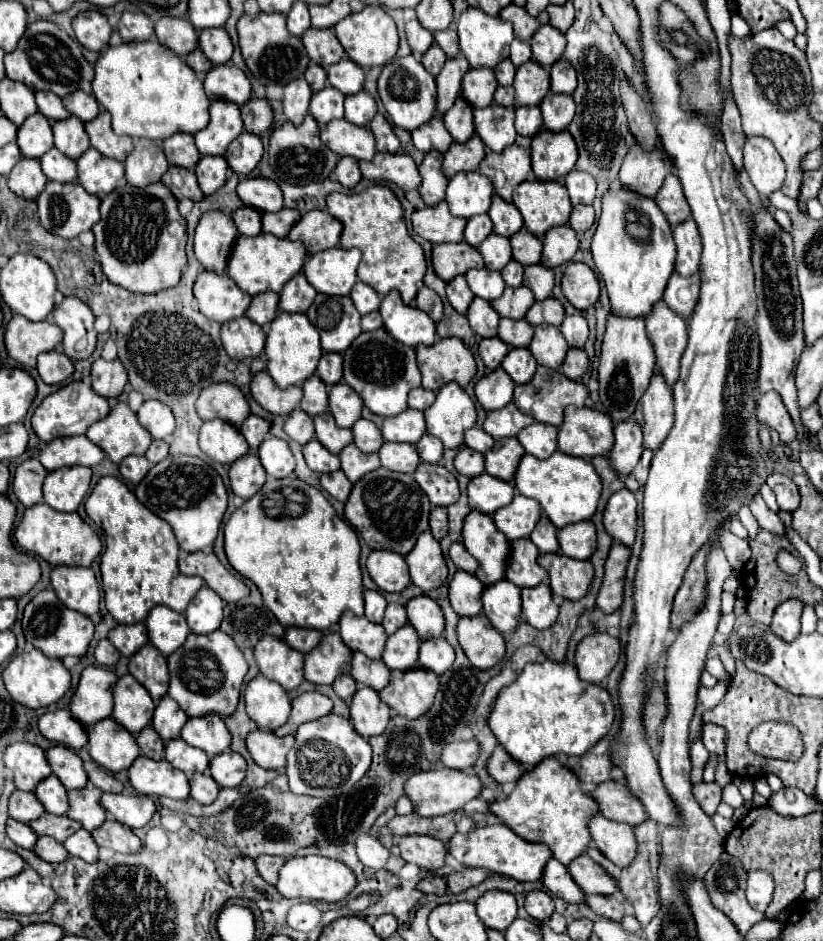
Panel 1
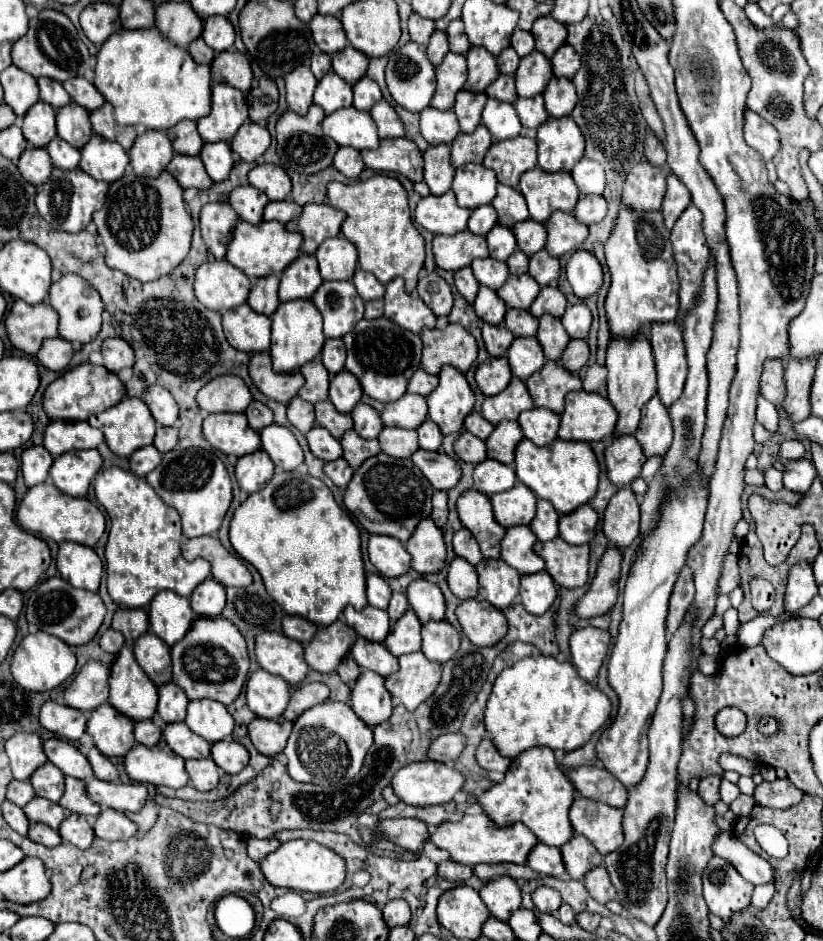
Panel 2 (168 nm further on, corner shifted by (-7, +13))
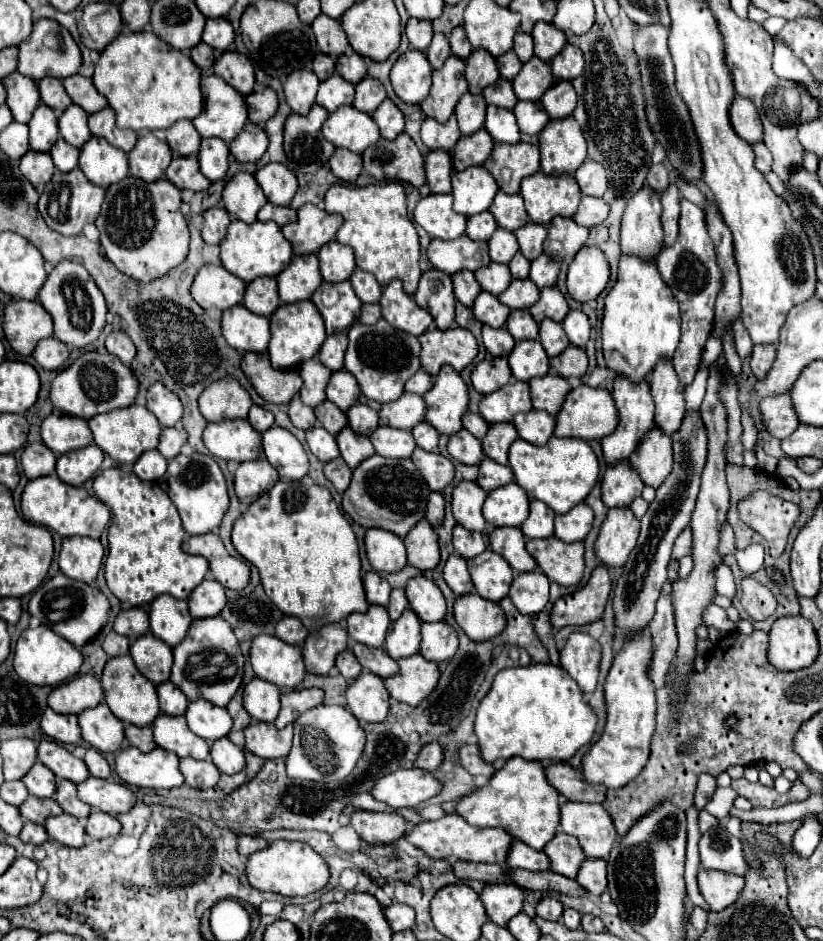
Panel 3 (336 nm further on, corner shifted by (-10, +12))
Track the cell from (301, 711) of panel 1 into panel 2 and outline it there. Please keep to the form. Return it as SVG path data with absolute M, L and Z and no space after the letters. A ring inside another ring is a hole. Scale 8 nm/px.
M311 682L311 684L303 684L299 688L293 690L291 700L287 710L283 712L283 716L279 718L281 722L285 720L297 720L297 716L301 716L305 710L323 704L329 698L329 688L323 682Z

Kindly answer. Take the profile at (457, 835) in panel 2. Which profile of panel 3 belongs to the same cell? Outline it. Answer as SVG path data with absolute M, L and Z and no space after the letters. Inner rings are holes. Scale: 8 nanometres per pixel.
M448 813L436 821L422 821L408 833L404 833L404 839L424 851L430 859L462 859L472 863L506 863L506 845L512 841L512 837L506 837L504 829L474 829L472 825L466 825L462 817L454 817L454 813Z

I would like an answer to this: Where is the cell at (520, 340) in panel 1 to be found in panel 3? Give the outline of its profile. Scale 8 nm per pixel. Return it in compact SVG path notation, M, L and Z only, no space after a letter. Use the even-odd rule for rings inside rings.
M510 311L506 329L516 341L538 337L538 323L534 321L534 317L530 317L530 311Z

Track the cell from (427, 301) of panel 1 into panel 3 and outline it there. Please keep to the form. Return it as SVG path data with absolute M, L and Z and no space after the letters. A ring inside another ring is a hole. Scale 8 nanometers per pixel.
M428 269L422 273L418 291L426 295L428 307L424 307L438 329L450 329L454 325L454 293L452 293L452 279L438 269Z

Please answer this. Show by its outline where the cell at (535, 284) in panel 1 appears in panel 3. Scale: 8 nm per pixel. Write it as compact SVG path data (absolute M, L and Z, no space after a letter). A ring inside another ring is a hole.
M540 255L538 259L532 261L530 279L536 283L538 289L554 285L558 279L558 273L560 273L560 263L548 255Z

